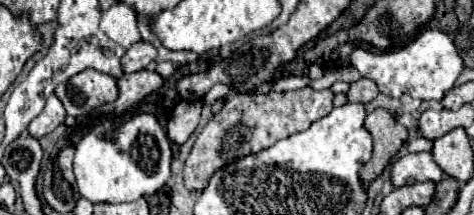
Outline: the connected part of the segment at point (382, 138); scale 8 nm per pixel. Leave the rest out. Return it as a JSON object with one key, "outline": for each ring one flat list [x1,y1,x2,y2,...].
{"outline":[[375,109,369,113,365,127,373,135,373,157,361,167,361,179,369,183,387,169,391,157,397,155,401,145,407,141,407,127,397,123,395,117,385,109]]}

